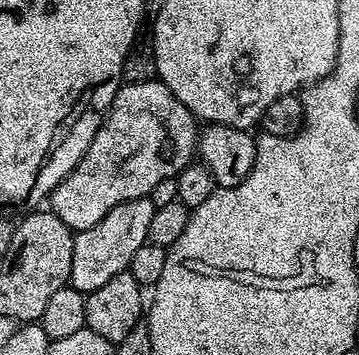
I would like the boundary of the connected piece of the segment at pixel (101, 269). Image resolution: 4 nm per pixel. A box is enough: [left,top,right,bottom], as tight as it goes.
[69,196,155,295]

